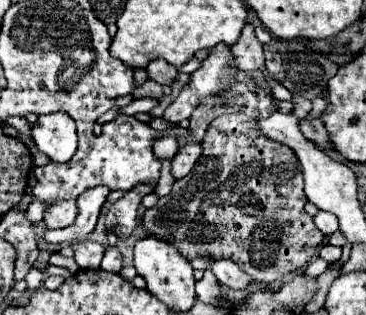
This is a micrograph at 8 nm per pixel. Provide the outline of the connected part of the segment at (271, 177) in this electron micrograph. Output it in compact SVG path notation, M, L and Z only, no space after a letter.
M230 113L216 117L204 135L202 155L192 171L174 183L170 195L144 213L142 227L146 235L172 243L186 259L212 257L230 259L256 281L272 283L290 273L302 271L316 249L324 243L324 235L316 229L312 217L304 211L306 195L296 153L264 135L258 135L256 121L246 113Z

